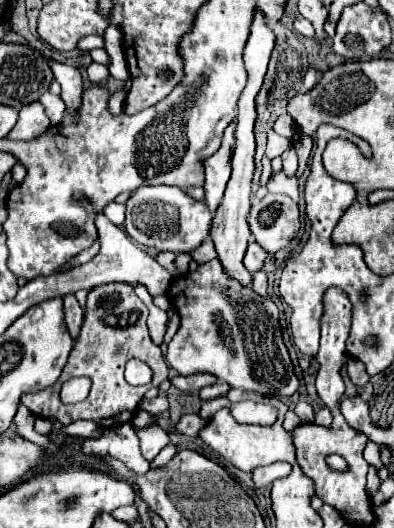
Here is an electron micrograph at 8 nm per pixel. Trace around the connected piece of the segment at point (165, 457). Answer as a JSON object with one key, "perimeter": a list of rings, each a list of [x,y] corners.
{"perimeter":[[[169,442],[157,456],[155,456],[155,460],[151,462],[151,468],[157,468],[157,466],[163,466],[165,462],[169,462],[171,458],[173,458],[173,454],[177,452],[177,448],[175,448],[175,444],[173,442]]]}

